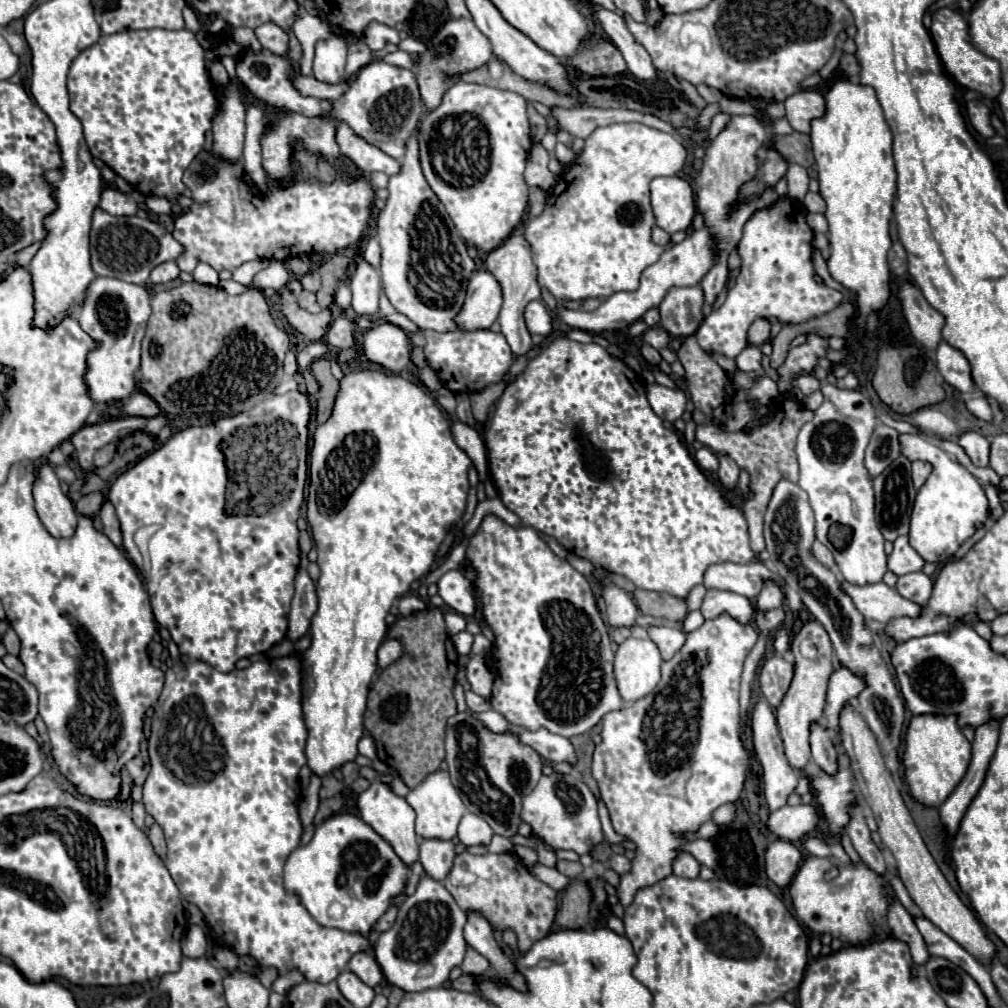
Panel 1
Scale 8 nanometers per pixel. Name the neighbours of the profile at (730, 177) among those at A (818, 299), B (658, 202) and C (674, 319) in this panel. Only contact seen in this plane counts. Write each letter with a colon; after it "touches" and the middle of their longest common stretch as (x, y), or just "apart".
A: touches (753, 215)
B: touches (694, 196)
C: touches (704, 299)

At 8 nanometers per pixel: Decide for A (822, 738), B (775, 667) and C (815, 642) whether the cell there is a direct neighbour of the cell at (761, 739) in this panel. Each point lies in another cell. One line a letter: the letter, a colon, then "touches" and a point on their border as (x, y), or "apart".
A: apart
B: touches (767, 702)
C: touches (782, 744)

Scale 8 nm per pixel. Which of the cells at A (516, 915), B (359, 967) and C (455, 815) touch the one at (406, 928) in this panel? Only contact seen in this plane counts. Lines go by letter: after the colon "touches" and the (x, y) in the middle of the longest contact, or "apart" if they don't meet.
A: touches (453, 897)
B: touches (378, 964)
C: apart

